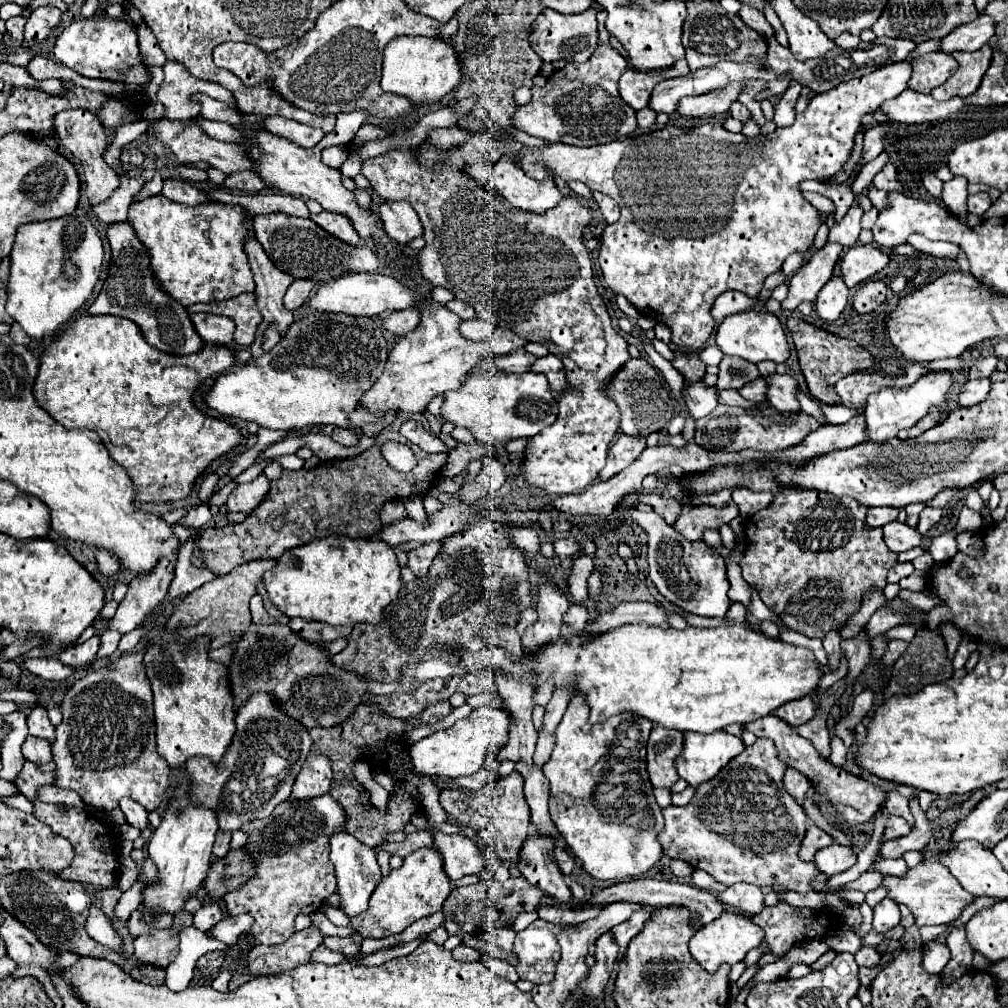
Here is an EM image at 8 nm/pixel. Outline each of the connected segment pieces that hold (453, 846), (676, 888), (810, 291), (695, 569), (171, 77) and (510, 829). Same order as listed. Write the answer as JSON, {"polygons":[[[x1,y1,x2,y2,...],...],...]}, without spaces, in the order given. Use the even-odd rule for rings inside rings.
{"polygons":[[[435,832,433,846,441,852,445,872,453,882,467,874,479,874,487,866,487,856,479,850,477,842,473,842,467,836,461,836,461,834,447,836,447,834]],[[635,878,629,882,619,882,613,884,601,892,597,892,587,904,579,904,583,906,607,906,615,900,631,900,631,902,643,902,651,908,661,908,661,906,687,906,691,910,691,926,699,928,707,922,711,922,713,918,719,918,721,914,727,912,725,904,721,904,717,900,715,894,711,894,709,890,701,890,697,886,691,884,679,884,679,882,663,882,663,880,653,880,653,878]],[[827,242,811,254,811,258,793,274,789,296,781,302,783,310,795,310,801,302,813,302,817,298,819,290,829,282,842,249,838,243]],[[629,508,629,516,647,532,649,536,649,578,653,580,655,588,659,594,663,594,669,602,675,606,683,608,689,614,699,614,699,616,719,616,723,618,727,608,731,606,727,598,727,570,725,570,725,560,721,556,715,556,713,548,707,546,703,540,691,542,675,528,665,524,665,520,657,512,641,512,637,508],[679,566,683,572,689,574,689,578,679,576]],[[167,60,163,66,165,80,161,88,157,90,157,102,165,106,165,112,161,118,167,120,191,120,197,118,201,112,201,106,191,100,191,94,207,94,211,98,217,98,221,102,227,102,229,106,235,106,235,98,231,92,217,83,193,78,187,68,179,62]],[[513,772,505,778,495,778,475,792,447,788,441,792,441,806,449,816,457,818,465,826,471,826,473,830,489,828,489,832,493,832,497,838,499,856,509,862,517,860,523,840,527,838,531,826,531,814,523,796,523,776,519,772]]]}

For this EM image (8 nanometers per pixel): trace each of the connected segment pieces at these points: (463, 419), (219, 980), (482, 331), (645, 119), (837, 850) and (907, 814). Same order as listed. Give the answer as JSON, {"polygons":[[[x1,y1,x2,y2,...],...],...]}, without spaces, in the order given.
{"polygons":[[[489,368,471,374,459,390,445,394,441,418,455,426,467,428,473,438,485,446,497,448,515,438,533,438,545,426,553,424,557,418,557,400,543,374,507,374]],[[221,968,221,972,217,974,217,978,213,980,213,988,215,990,221,990,221,992,227,992,229,990,229,980,231,980,231,970,229,968]],[[475,318,475,320,461,322,459,332,461,332,461,336,463,336,463,338,479,342,479,340,485,340,485,338,493,332,493,326,491,326,491,324,487,324,487,322,483,322,483,320,479,320,479,318]],[[643,108,637,112,637,124,639,128,651,128,655,124,655,118,657,118,657,112,651,110,651,108]],[[831,844,815,854,815,866,819,868,819,872,827,876,845,872,855,862,857,862,857,854,853,852,853,848,841,846,841,844]],[[869,778,873,784,877,784,879,788,885,788,887,790,887,796,889,796,889,800,887,800,887,812,891,814,891,816,901,816,901,818,905,818,907,820,907,824,911,824,911,828,915,828,915,818,913,818,913,814,911,814,911,810,909,810,909,800,907,798,903,798,899,792,895,792,893,790,893,782,885,782,885,780,877,780,877,778]]]}

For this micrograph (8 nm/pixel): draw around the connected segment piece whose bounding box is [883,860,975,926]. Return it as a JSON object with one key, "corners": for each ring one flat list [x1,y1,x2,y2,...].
{"corners":[[927,860,921,862,919,866,915,866,913,870,907,872,905,878,895,878,895,876,885,876,883,886,889,888,889,896,897,902,897,904,905,904,913,916,915,916,915,924,917,926,933,926,933,924,949,924,953,920,957,920,963,912,963,908,967,904,971,904,975,900,975,896,971,896,955,876,951,876,951,872,939,864,937,860]]}

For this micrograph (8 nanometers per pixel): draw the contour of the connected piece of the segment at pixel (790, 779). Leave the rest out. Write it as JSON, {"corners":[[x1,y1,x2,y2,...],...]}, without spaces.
{"corners":[[787,768,787,770,785,770,783,784,785,784,787,792,789,792,795,800,803,800,803,798,805,798,805,792,811,788,809,778,803,776,801,772,797,772,795,768]]}

